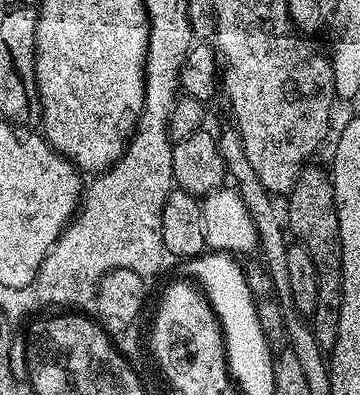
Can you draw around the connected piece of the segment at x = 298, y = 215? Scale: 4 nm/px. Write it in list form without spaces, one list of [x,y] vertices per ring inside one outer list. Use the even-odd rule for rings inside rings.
[[[308,165],[304,167],[288,194],[289,207],[285,221],[296,239],[309,253],[317,272],[317,305],[309,316],[312,333],[316,335],[317,345],[324,353],[330,352],[337,341],[337,329],[341,317],[343,300],[343,247],[340,245],[339,212],[335,205],[335,188],[330,174],[323,168]]]

